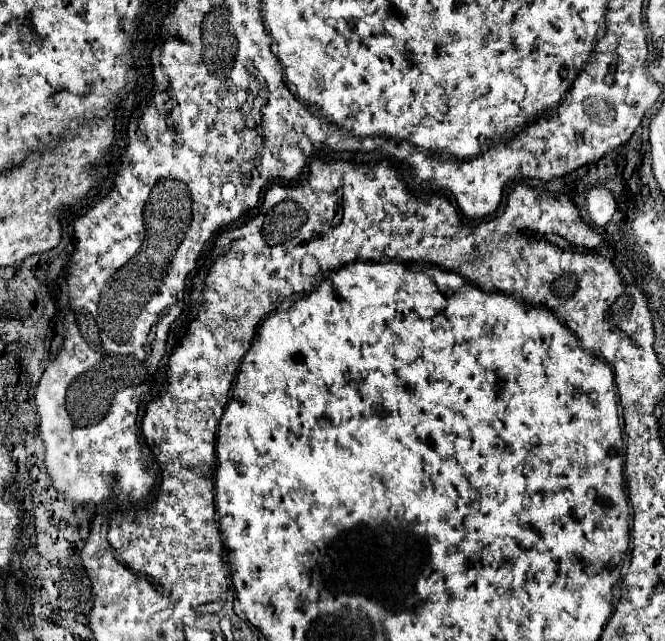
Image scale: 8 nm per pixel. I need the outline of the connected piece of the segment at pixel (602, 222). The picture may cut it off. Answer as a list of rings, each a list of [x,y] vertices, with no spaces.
[[[592,188],[586,196],[586,214],[594,226],[606,226],[616,210],[614,196],[606,188]]]

